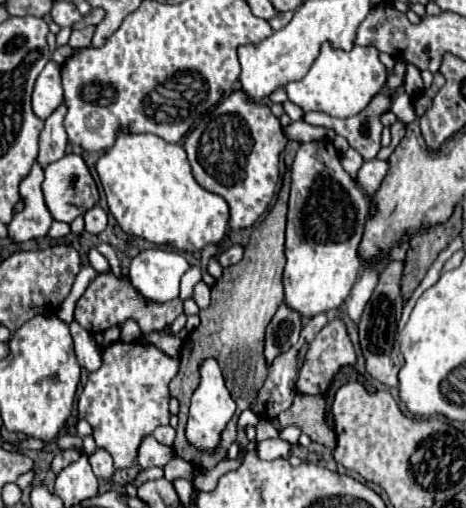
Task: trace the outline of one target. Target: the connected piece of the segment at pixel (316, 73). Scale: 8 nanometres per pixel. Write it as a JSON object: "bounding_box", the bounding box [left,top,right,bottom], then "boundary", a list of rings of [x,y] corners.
{"bounding_box":[285,43,387,117],"boundary":[[[323,43],[319,57],[311,65],[309,73],[301,81],[293,81],[285,87],[291,103],[303,111],[323,111],[331,117],[353,117],[385,87],[387,69],[379,61],[379,51],[373,45],[355,45],[351,51],[335,49],[331,43]]]}

